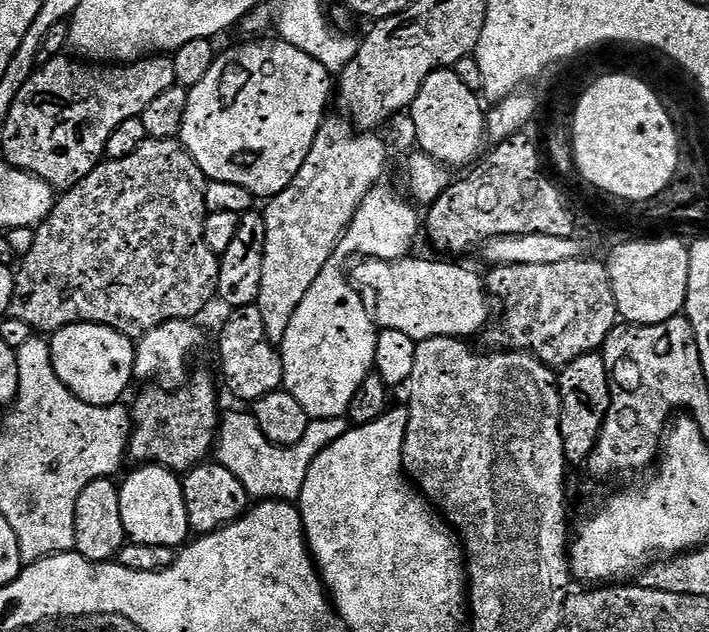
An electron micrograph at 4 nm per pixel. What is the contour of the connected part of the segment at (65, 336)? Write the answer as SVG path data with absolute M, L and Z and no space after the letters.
M71 324L51 333L52 365L58 378L82 402L99 408L121 403L124 391L134 384L136 344L104 324Z

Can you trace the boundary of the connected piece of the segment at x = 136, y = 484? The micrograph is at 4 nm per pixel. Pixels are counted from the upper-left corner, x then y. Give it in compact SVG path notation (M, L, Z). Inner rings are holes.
M146 464L135 470L119 485L125 537L134 544L179 549L190 536L181 477L160 464Z

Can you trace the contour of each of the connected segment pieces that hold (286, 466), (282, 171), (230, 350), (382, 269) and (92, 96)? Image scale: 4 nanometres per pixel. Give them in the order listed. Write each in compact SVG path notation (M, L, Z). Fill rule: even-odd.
M251 411L232 412L229 416L227 413L221 419L218 433L218 463L226 466L226 470L230 470L230 474L234 474L234 478L238 478L238 482L242 482L242 486L253 501L296 502L299 501L302 494L306 474L310 474L310 466L314 466L314 458L318 458L318 454L322 454L322 450L326 450L326 446L338 442L338 438L342 438L342 434L346 434L349 427L344 416L322 418L321 420L309 419L308 429L302 442L289 448L283 448L280 444L271 444L268 441Z
M268 38L249 39L244 42L248 44L236 44L217 55L206 78L188 89L186 118L182 118L178 137L209 181L232 182L250 190L254 198L277 196L294 182L326 119L328 95L334 92L334 80L328 77L327 66L315 60L312 52L298 50L298 46L290 46L279 38L264 39Z
M255 304L238 308L227 313L228 321L220 332L220 372L224 375L224 384L232 396L240 400L254 402L258 398L266 398L266 394L274 394L284 387L284 367L277 345L266 334L266 324L262 322L262 310Z
M364 258L353 272L351 269L350 283L377 325L381 329L400 330L417 342L439 336L472 338L468 336L482 331L490 303L482 276L460 264L412 259Z
M61 54L48 64L39 65L22 86L22 90L18 90L18 98L14 98L14 106L10 106L10 114L2 121L3 159L23 172L33 172L38 178L54 182L55 187L60 190L75 186L105 159L106 142L122 122L137 119L144 113L146 106L150 106L150 102L158 98L158 94L177 87L174 62L164 54L153 54L119 66L81 62L76 58L67 60L66 57L67 55Z

